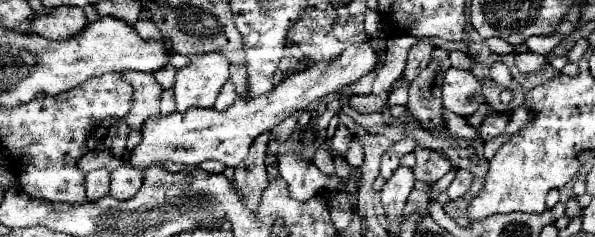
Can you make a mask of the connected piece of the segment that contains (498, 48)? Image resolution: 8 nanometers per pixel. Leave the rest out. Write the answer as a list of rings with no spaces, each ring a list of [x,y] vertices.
[[[490,38],[486,44],[492,54],[512,54],[514,52],[514,46],[510,46],[508,42],[504,42],[500,38]]]

